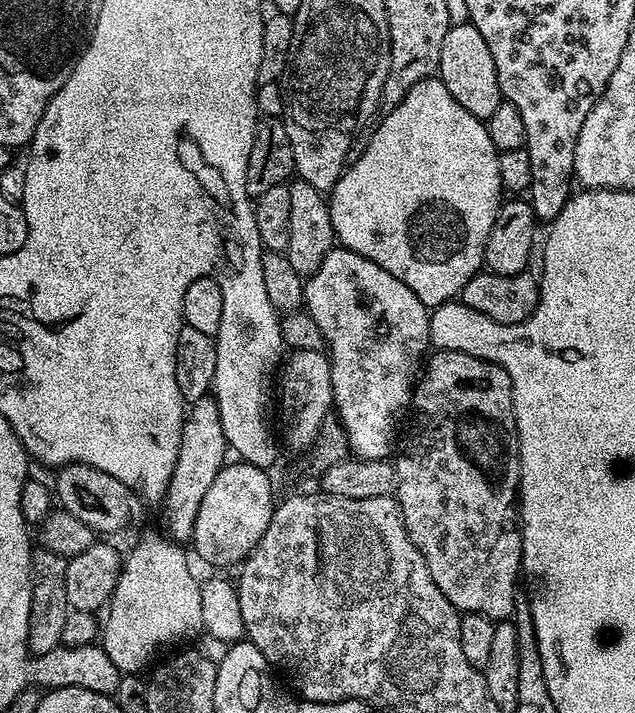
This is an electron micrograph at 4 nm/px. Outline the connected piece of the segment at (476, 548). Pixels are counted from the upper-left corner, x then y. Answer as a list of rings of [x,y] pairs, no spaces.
[[[433,351],[427,357],[422,371],[414,385],[412,402],[410,405],[412,429],[404,440],[404,449],[394,456],[396,466],[396,491],[394,499],[400,505],[400,517],[406,526],[406,534],[414,546],[418,546],[418,554],[426,562],[430,570],[430,578],[446,594],[446,598],[456,608],[457,612],[467,614],[482,614],[493,622],[504,622],[516,611],[516,580],[521,579],[522,538],[518,527],[518,489],[520,486],[520,443],[516,437],[516,419],[512,413],[512,383],[510,374],[502,370],[502,366],[486,362],[482,358],[474,358],[470,354],[461,352]]]

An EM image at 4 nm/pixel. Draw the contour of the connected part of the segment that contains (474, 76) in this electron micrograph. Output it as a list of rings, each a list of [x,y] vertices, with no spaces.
[[[471,22],[453,23],[446,34],[446,42],[442,42],[442,58],[438,79],[454,94],[454,102],[465,110],[470,110],[478,119],[487,122],[490,114],[498,110],[502,103],[500,87],[496,81],[494,57],[490,55],[490,46],[486,46],[486,38],[478,34]]]

